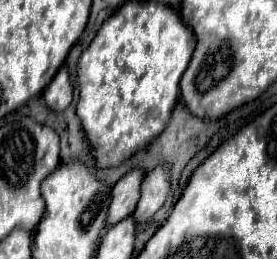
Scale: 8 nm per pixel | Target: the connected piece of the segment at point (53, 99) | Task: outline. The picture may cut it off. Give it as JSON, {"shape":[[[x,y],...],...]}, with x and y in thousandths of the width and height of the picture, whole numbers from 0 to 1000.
{"shape":[[[224,255],[209,270],[209,286],[188,301],[181,332],[159,347],[159,386],[166,386],[181,425],[224,432],[224,425],[238,425],[253,409],[260,363],[267,363],[267,340],[260,340],[253,278],[245,278],[238,255]]]}

